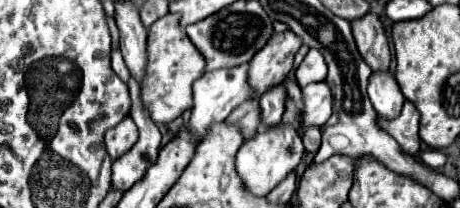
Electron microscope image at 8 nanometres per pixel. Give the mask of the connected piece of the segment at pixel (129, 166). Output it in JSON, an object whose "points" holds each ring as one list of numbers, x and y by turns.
{"points":[[131,78,129,80,129,92,131,92,131,118,137,122,139,128,139,140,137,144,123,154,119,160,113,162,113,178,111,186,115,190,127,192,135,182,139,182,147,168,157,160,159,154,159,128,147,114,147,108,141,102,141,88]]}

